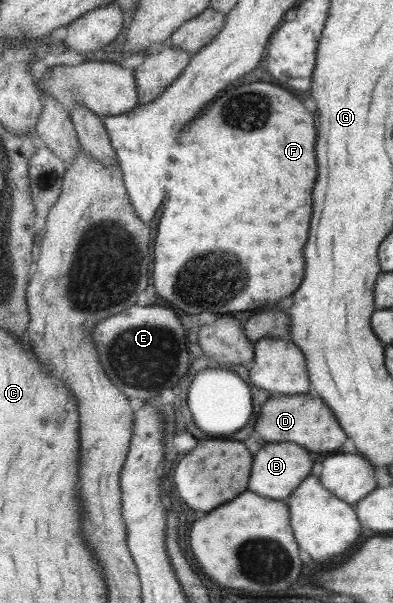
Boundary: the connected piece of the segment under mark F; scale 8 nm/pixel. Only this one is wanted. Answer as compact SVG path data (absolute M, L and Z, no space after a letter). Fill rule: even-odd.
M250 82L242 84L238 88L226 90L222 96L218 96L212 104L194 116L189 124L184 127L180 136L176 137L174 146L171 146L170 156L172 160L167 164L168 180L166 186L166 202L162 216L158 220L158 230L154 238L154 264L152 264L152 286L156 288L156 294L170 302L172 306L180 308L186 314L198 314L198 312L242 312L250 308L258 308L264 304L278 302L280 298L292 294L304 276L304 258L302 248L308 236L308 222L310 222L310 192L316 180L316 160L314 160L314 140L316 140L316 126L314 116L308 112L298 98L294 98L290 92L268 84L268 82ZM186 156L186 162L180 162L176 158Z

